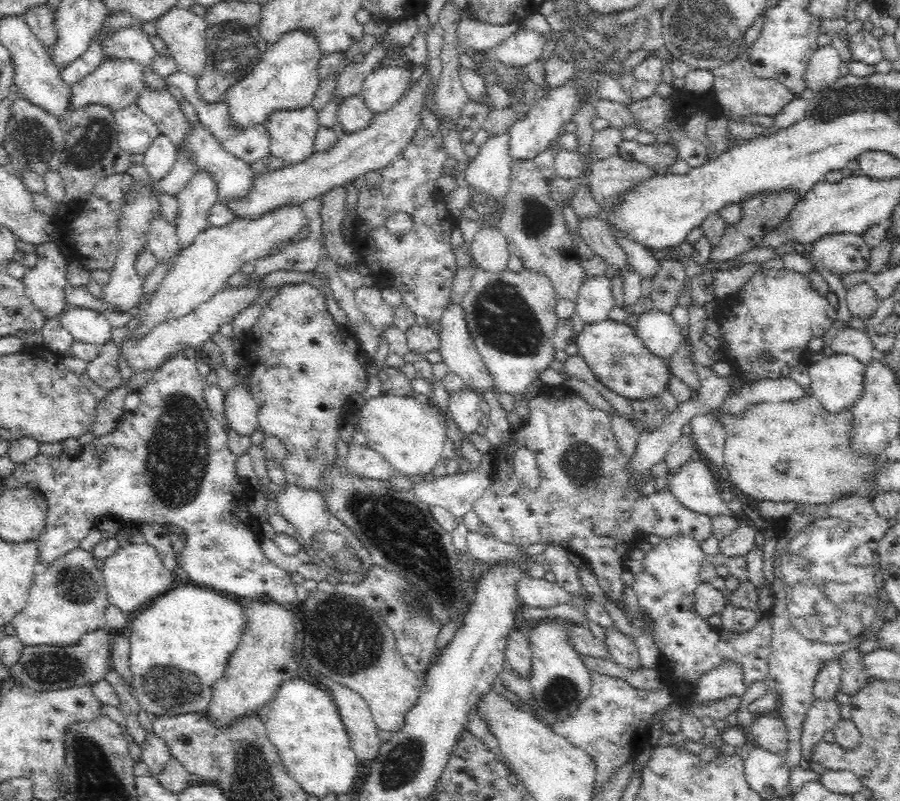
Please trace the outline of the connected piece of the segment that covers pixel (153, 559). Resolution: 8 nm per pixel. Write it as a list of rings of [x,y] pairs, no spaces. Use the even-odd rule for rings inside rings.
[[[129,542],[103,562],[101,572],[107,591],[107,601],[126,614],[133,613],[142,604],[156,600],[173,590],[174,577],[172,572],[164,567],[160,557],[158,557],[158,550],[148,542],[142,542],[142,544]]]

